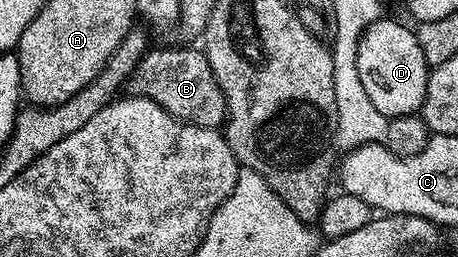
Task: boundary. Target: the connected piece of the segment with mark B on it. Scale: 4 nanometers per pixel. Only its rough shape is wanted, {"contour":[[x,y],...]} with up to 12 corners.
{"contour":[[151,48],[133,96],[221,130],[226,100],[201,48]]}

